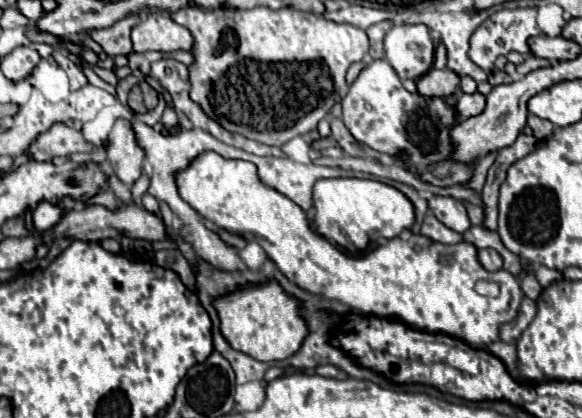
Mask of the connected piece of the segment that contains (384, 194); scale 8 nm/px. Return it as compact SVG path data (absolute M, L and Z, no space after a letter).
M320 179L314 185L312 199L316 209L312 229L350 253L360 253L368 249L380 237L398 237L414 223L414 205L408 201L408 197L390 185L372 179Z

